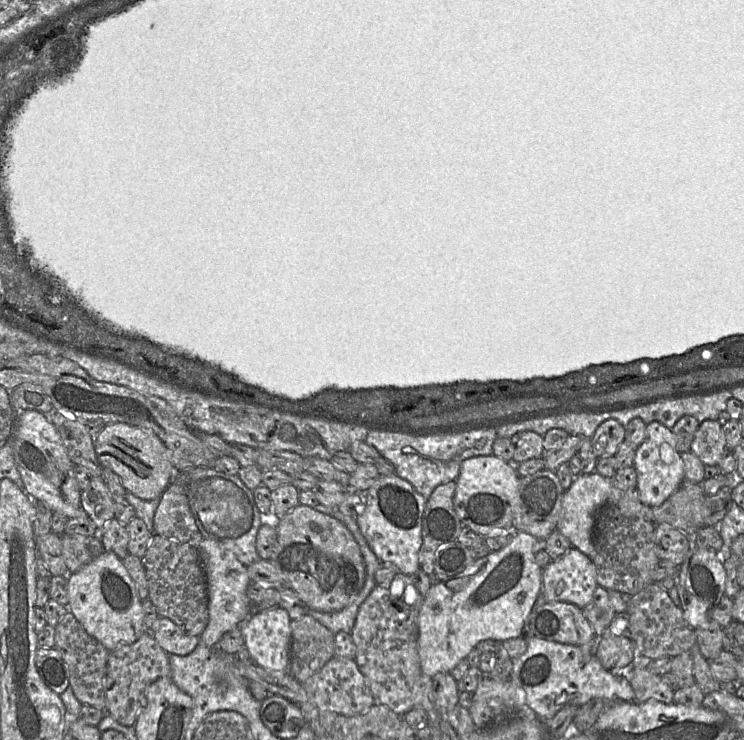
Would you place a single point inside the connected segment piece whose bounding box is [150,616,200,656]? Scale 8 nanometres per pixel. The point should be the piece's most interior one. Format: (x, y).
(172, 638)

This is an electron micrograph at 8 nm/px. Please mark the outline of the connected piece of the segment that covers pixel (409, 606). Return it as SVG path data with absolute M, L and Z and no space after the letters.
M400 572L384 582L376 583L374 589L360 605L355 624L350 632L356 647L356 662L359 671L367 680L376 704L382 704L394 713L403 716L415 707L423 708L427 715L427 724L440 723L441 714L432 701L432 678L425 675L420 667L418 656L418 615L424 596L414 586L412 575Z

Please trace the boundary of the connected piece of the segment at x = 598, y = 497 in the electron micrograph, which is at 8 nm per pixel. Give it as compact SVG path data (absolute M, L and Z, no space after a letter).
M597 473L579 475L574 478L571 486L565 490L562 498L561 515L556 529L559 530L572 546L586 554L591 560L595 557L594 528L598 513L614 498L614 488L617 488L613 479Z

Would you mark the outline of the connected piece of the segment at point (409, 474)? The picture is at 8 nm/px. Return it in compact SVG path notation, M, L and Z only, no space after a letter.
M495 429L428 437L369 431L365 443L374 447L381 457L394 466L395 475L409 482L427 500L437 486L457 479L464 460L476 456L493 455L493 443L496 438Z

